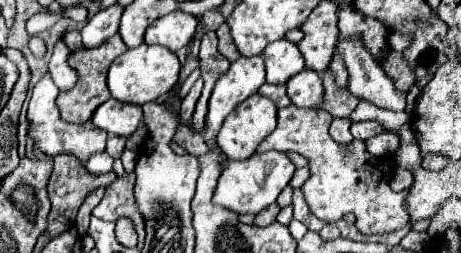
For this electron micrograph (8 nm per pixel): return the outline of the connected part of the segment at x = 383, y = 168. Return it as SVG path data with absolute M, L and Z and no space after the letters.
M297 106L279 108L277 128L259 144L257 152L265 150L295 150L309 160L311 176L301 186L311 212L323 222L337 222L347 212L357 216L357 230L361 234L391 234L407 226L409 212L405 198L409 190L395 192L389 186L395 156L371 156L363 140L339 144L329 136L331 114L325 110L301 110Z

